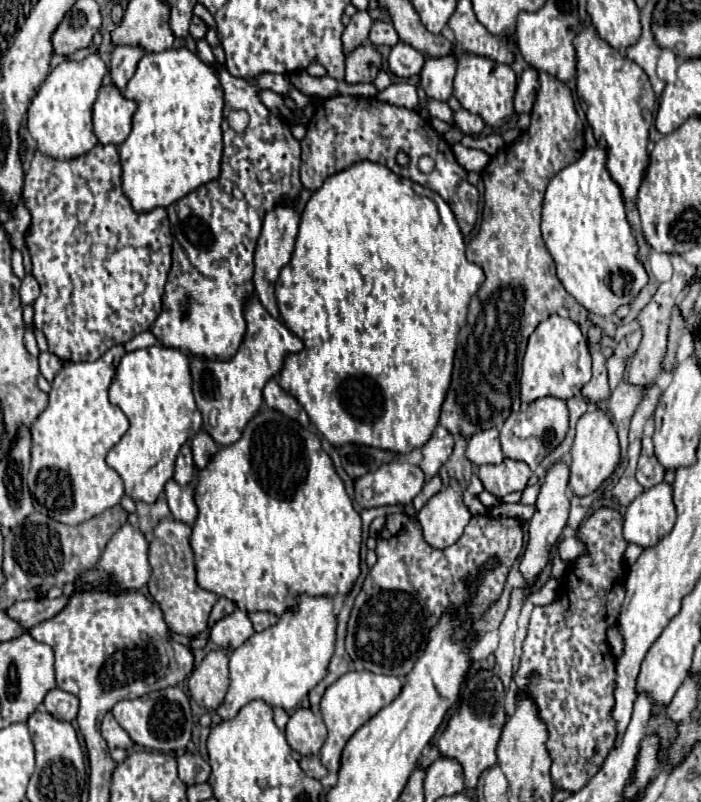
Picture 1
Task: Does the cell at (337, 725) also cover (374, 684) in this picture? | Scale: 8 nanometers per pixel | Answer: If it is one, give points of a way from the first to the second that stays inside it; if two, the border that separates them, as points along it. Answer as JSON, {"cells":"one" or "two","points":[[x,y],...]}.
{"cells":"one","points":[[353,706]]}

